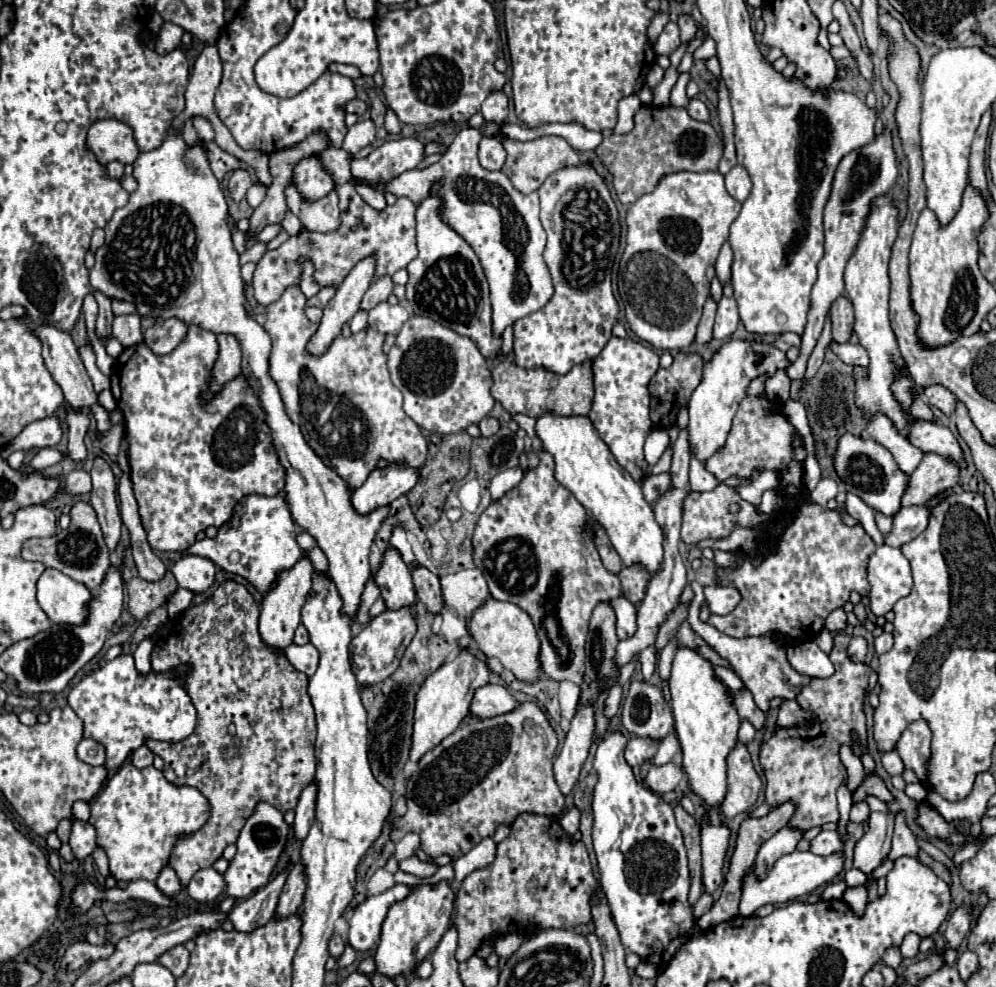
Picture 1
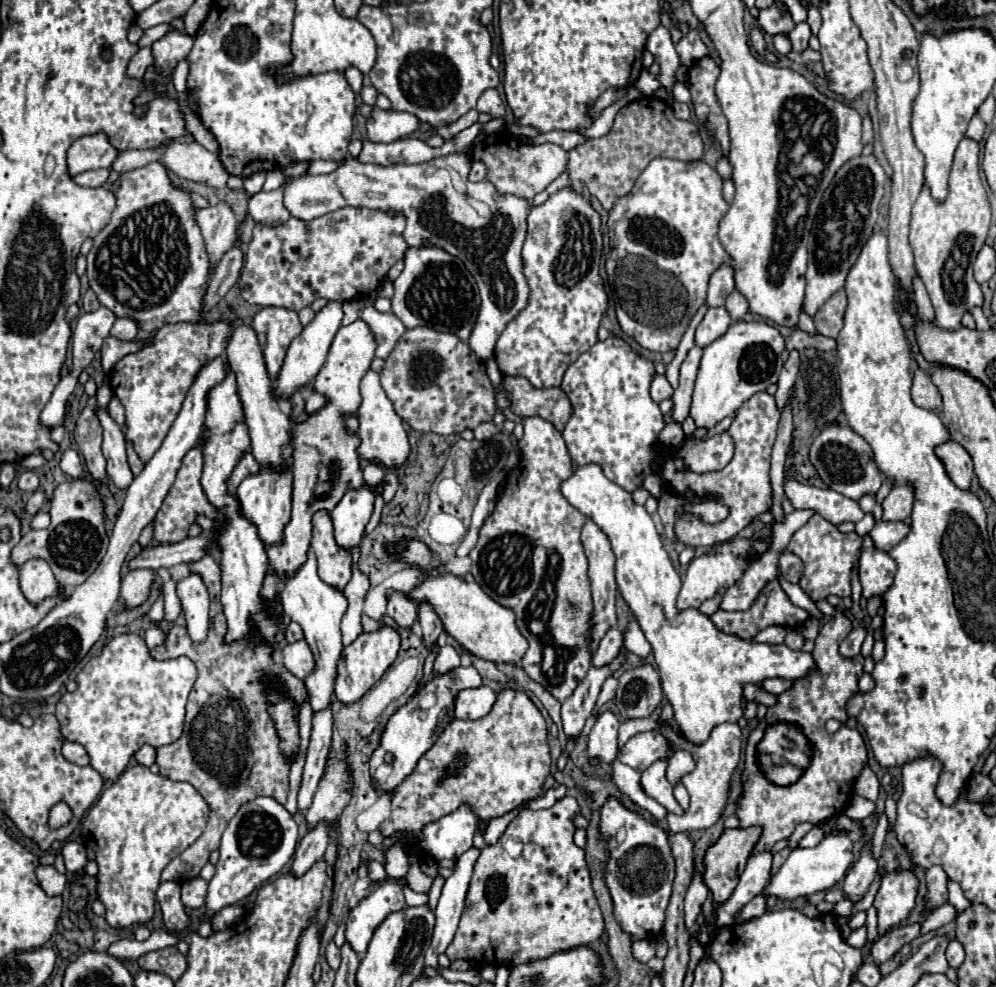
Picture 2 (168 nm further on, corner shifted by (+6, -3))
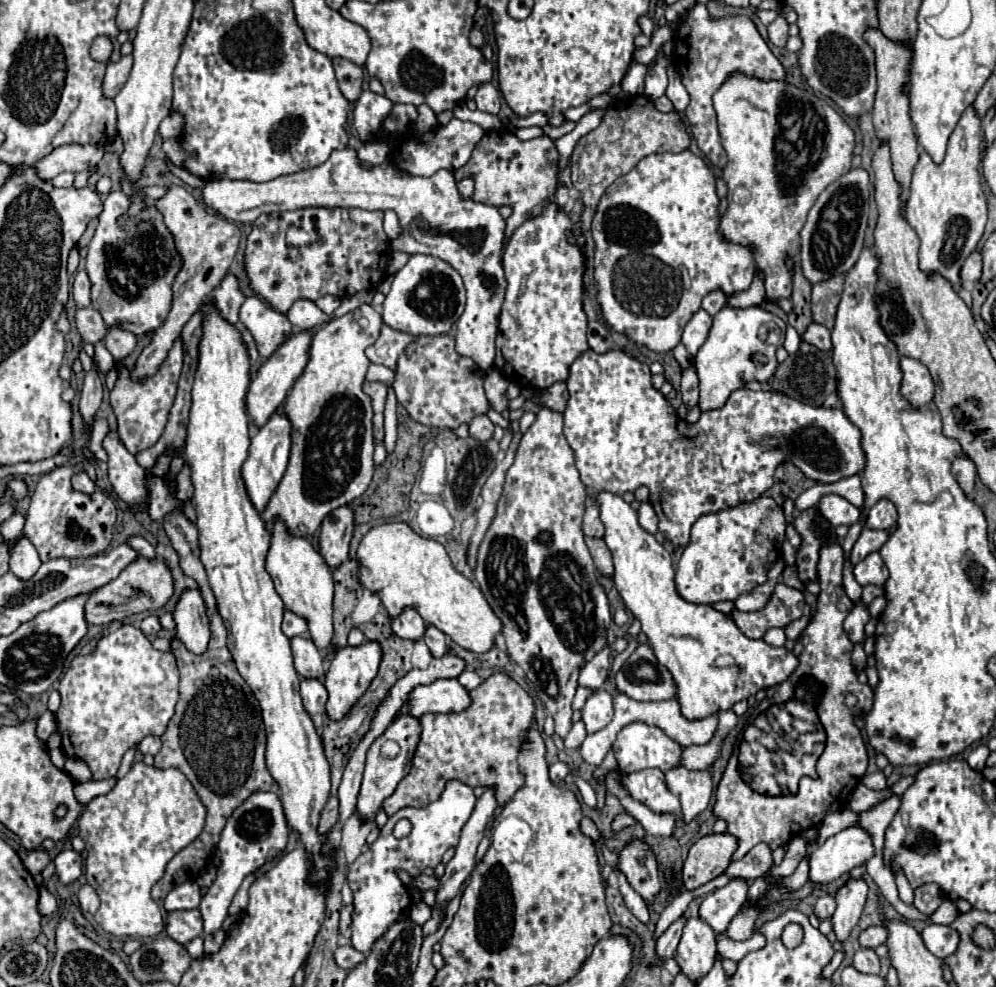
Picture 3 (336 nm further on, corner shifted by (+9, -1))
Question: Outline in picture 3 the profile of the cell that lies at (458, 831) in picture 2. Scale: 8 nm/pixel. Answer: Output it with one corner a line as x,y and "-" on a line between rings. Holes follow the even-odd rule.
451,780
447,782
443,794
423,806
423,808
413,808
407,806
393,816
389,816
387,824
381,828
379,838
369,846
367,852
363,852
349,870
349,884
353,890
353,948
357,948
363,954
369,954
373,944
389,930
389,926
399,918
399,914
411,906
411,894
407,892
405,884
399,880
397,872
407,872
411,878
419,876
425,868
437,866
445,854
445,850
453,844
457,846
459,834
463,824
469,820
471,812
475,808
475,794
473,788
467,786
465,782
-
407,818
413,824
413,830
407,838
397,840
393,836
393,826
397,820

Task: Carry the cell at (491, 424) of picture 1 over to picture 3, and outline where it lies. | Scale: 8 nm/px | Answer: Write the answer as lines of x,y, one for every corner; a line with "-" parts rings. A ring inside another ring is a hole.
487,414
475,416
469,422
469,436
475,440
481,440
481,442
487,442
493,438
493,422
487,418

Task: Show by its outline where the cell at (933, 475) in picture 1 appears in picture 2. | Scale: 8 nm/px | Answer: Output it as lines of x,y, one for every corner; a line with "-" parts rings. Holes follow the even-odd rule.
910,484
904,486
894,486
892,492
884,498
882,508
884,508
884,516
882,520
906,520
912,512
914,506
914,488
910,488

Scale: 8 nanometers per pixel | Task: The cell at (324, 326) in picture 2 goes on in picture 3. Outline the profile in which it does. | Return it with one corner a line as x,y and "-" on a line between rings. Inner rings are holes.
297,332
293,336
289,336
271,358
267,358
255,372
255,376
251,378
247,396
245,396
245,406
247,406
247,414
251,416
253,426
261,428
267,418
271,418
271,414
277,410
277,406
287,398
287,392
291,390
291,386
295,384
295,380
299,378
299,374
303,374
305,366
307,366
307,354
309,354
309,346
311,346
311,332

